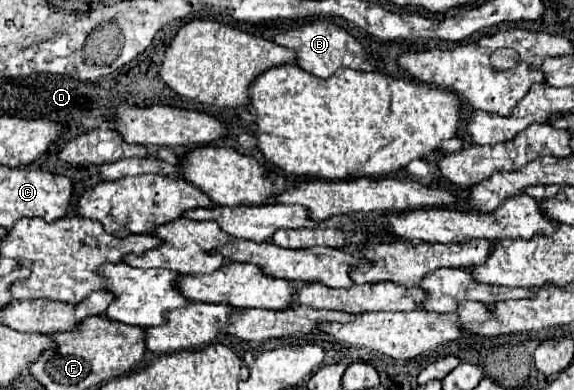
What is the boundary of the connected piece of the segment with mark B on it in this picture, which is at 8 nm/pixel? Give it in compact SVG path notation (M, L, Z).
M313 20L305 26L291 28L287 32L279 32L273 38L273 42L295 50L297 66L303 68L305 72L317 76L317 78L327 78L327 76L335 74L339 68L359 70L359 64L365 62L365 58L367 58L367 52L359 44L359 40L355 40L349 32L345 32L343 28L339 28L339 26L335 26L333 22L327 22L327 20Z

